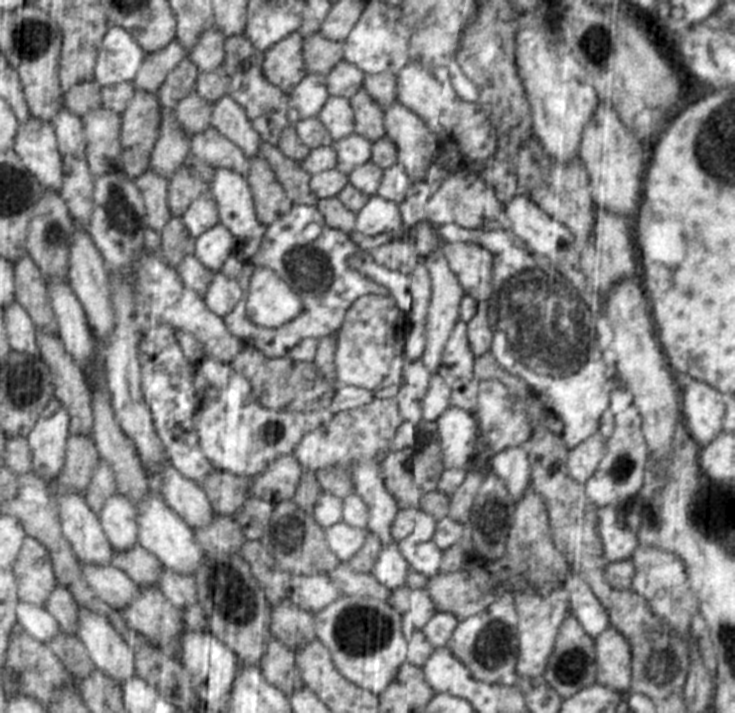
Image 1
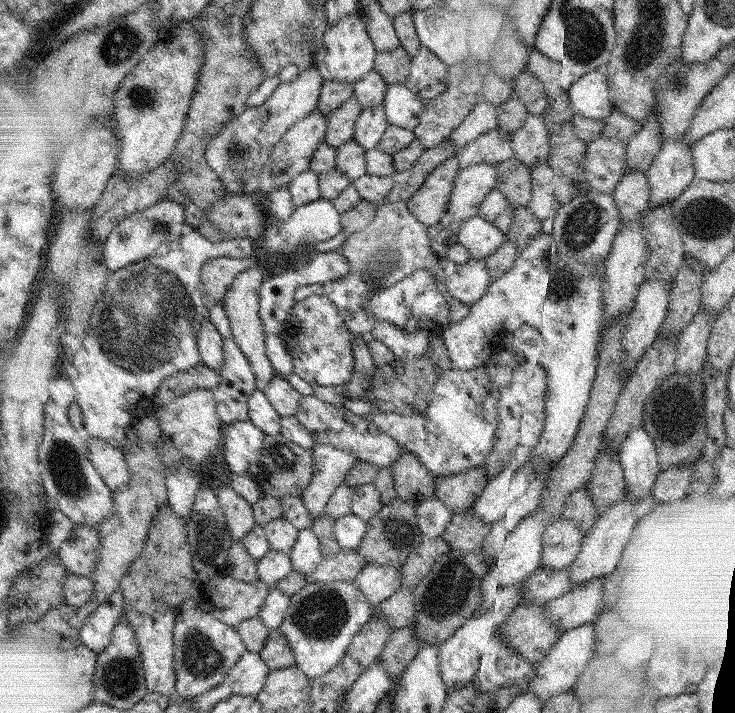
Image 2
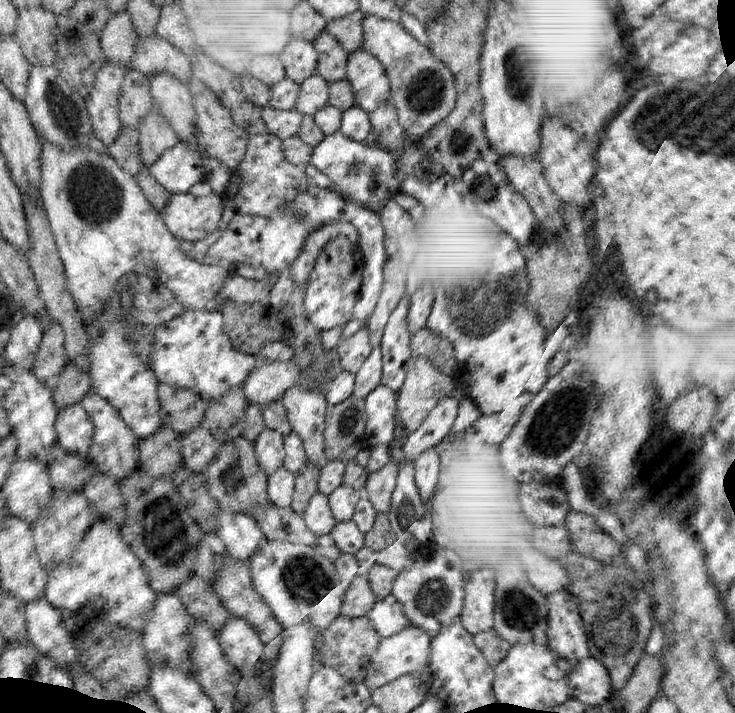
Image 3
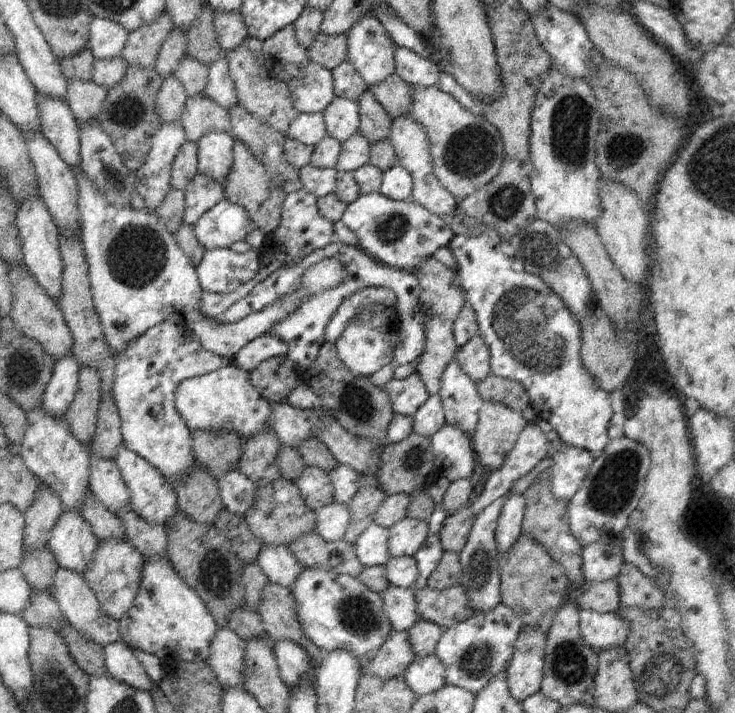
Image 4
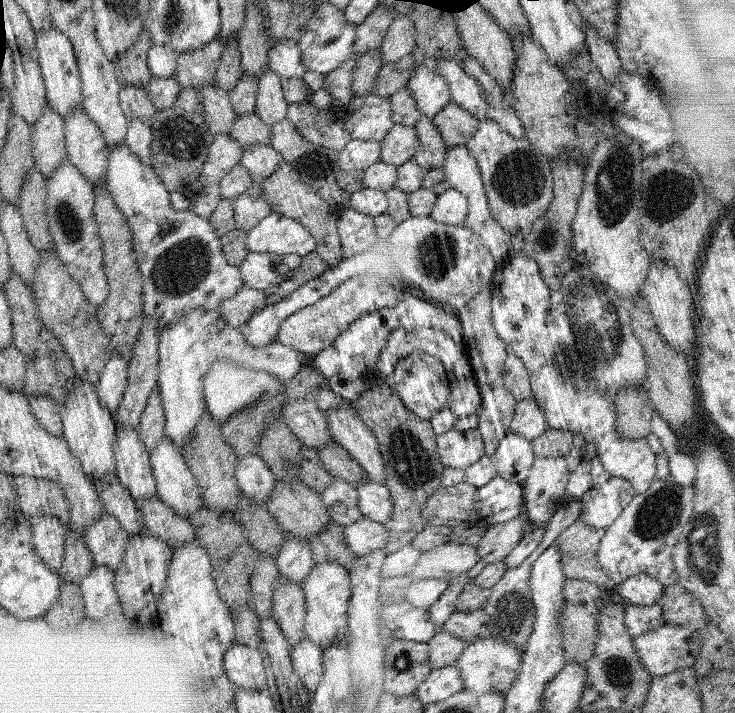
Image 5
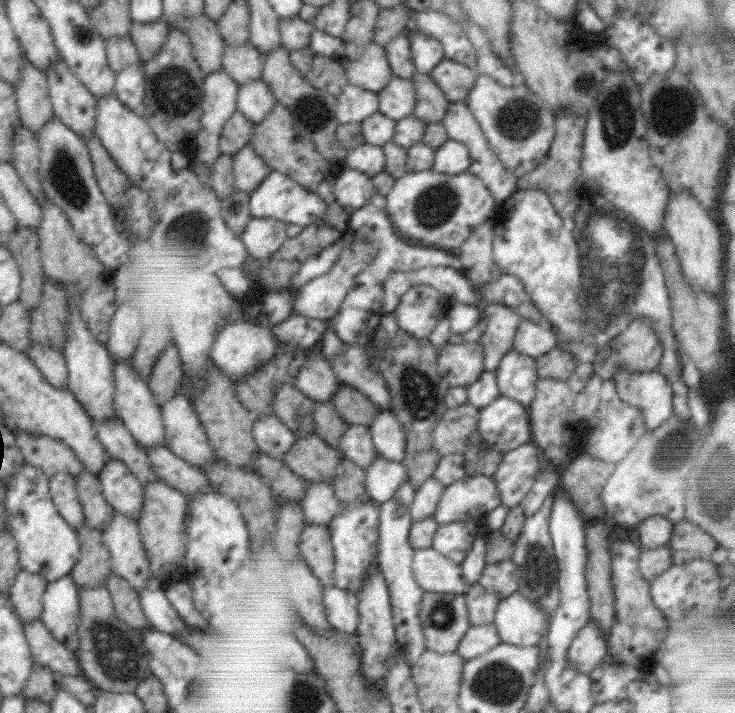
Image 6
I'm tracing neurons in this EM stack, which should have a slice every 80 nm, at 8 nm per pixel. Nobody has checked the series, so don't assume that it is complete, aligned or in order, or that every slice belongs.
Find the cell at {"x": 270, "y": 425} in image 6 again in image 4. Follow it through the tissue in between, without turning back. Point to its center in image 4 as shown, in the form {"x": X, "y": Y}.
{"x": 238, "y": 493}

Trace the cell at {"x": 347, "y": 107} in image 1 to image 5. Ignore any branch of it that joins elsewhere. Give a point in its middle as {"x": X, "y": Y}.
{"x": 399, "y": 144}

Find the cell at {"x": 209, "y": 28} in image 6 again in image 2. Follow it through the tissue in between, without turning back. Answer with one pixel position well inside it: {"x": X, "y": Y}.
{"x": 529, "y": 141}

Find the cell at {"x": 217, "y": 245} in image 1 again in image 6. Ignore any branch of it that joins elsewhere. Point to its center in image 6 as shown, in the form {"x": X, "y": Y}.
{"x": 279, "y": 198}

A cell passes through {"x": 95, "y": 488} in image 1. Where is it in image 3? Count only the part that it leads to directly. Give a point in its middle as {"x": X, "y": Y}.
{"x": 76, "y": 383}

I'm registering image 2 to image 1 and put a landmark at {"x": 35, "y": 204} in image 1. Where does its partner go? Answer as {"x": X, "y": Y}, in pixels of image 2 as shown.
{"x": 670, "y": 229}

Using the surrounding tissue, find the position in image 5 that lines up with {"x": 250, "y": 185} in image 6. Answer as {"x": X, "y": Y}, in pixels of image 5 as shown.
{"x": 248, "y": 223}

